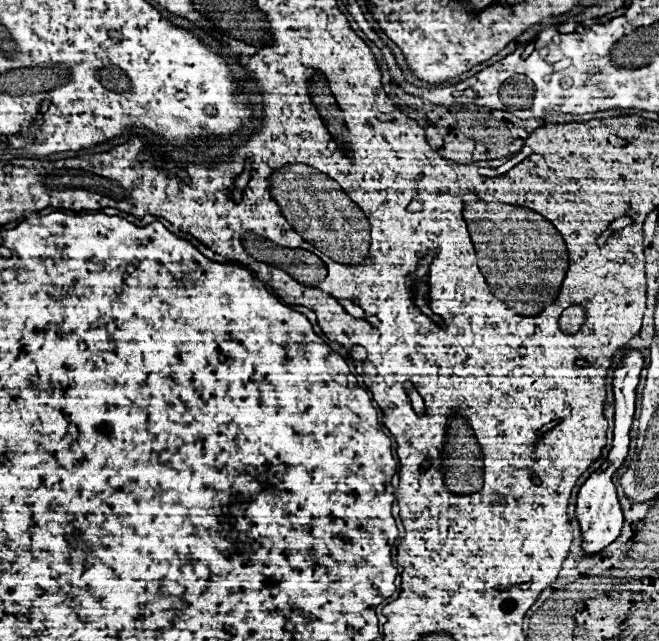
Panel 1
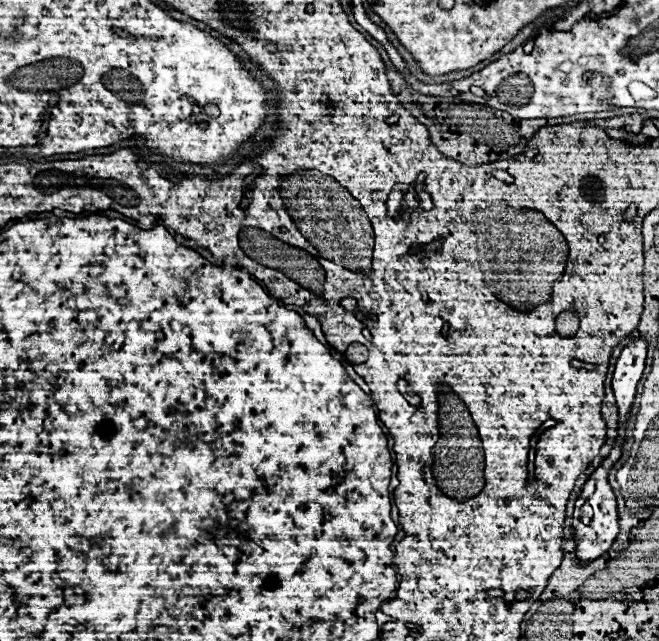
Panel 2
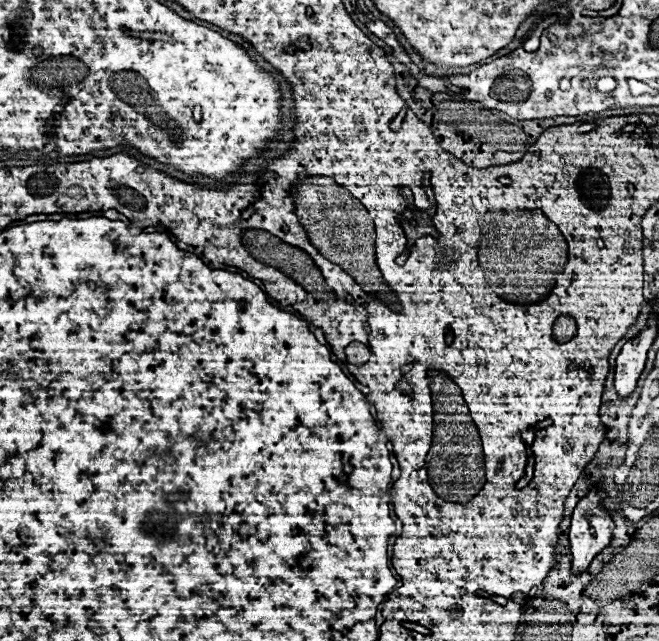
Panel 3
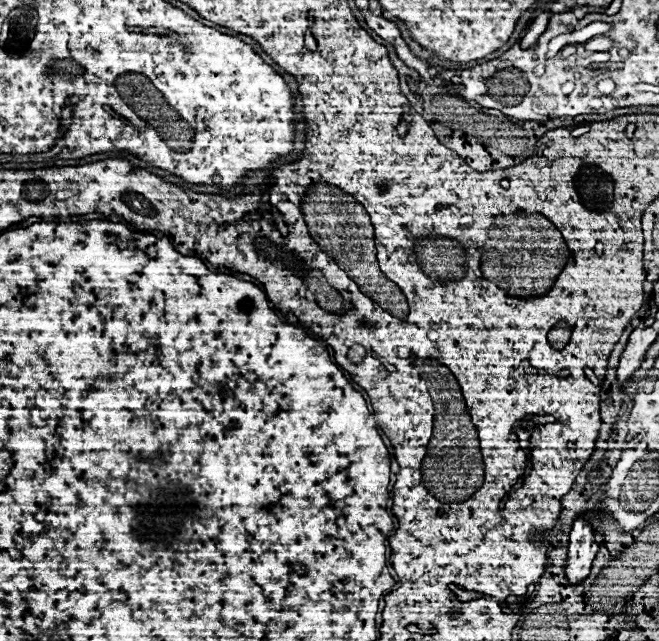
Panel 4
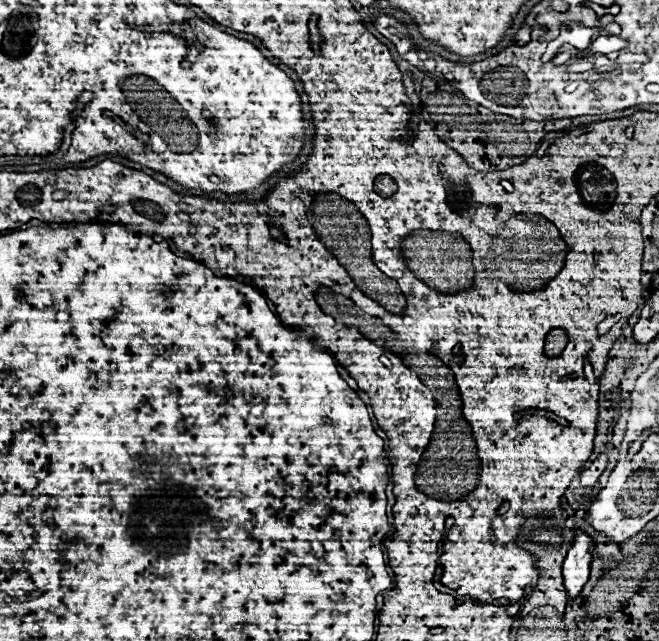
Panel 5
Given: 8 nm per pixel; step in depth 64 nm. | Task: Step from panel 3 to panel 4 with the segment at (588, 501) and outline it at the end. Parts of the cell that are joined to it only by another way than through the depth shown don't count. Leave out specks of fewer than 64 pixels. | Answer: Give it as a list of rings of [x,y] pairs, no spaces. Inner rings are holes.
[[[578,516],[572,522],[570,532],[570,546],[568,546],[568,562],[566,562],[566,576],[570,584],[582,582],[590,574],[592,560],[604,542],[604,534],[594,532],[596,526],[590,526],[584,516]]]

